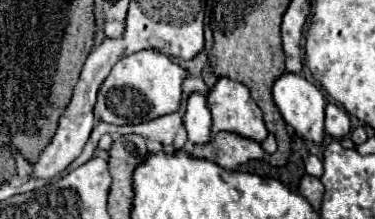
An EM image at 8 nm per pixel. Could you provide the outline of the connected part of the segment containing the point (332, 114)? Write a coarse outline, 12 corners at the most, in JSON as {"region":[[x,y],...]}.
{"region":[[337,104],[325,108],[325,132],[345,138],[349,114]]}

